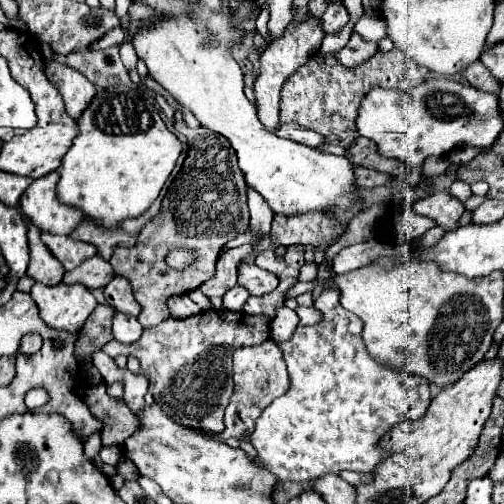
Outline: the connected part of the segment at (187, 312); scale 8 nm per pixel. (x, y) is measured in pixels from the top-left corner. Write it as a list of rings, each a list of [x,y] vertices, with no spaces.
[[[187,295],[171,297],[167,303],[169,303],[171,317],[177,317],[177,319],[185,319],[185,317],[191,317],[191,315],[195,315],[195,313],[201,311],[201,307],[195,305]]]

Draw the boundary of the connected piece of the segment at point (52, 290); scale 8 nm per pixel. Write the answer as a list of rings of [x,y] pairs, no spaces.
[[[35,283],[29,291],[39,307],[39,317],[43,323],[57,331],[77,333],[87,317],[97,307],[95,297],[83,285],[41,285]]]

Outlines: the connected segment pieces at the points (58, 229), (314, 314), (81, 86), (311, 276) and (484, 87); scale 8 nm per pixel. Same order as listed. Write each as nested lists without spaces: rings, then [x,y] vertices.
[[[57,171],[35,179],[23,193],[23,207],[19,201],[19,209],[23,209],[23,215],[35,227],[39,227],[39,231],[53,235],[69,235],[81,223],[83,213],[57,201],[57,179]]]
[[[297,307],[295,309],[297,311],[297,315],[299,315],[299,325],[301,323],[309,323],[309,325],[315,325],[315,323],[319,323],[321,321],[321,313],[317,311],[317,309],[313,309],[313,307]]]
[[[49,61],[45,65],[47,65],[45,75],[55,85],[55,89],[61,93],[67,115],[77,119],[81,111],[87,107],[87,103],[93,99],[93,93],[95,93],[93,83],[89,83],[79,71],[73,71],[71,67],[63,63]]]
[[[314,261],[301,267],[298,276],[299,282],[308,282],[317,279],[319,265]]]
[[[478,60],[461,71],[461,77],[467,79],[470,85],[488,93],[499,94],[501,87],[497,79],[489,73],[489,70]]]

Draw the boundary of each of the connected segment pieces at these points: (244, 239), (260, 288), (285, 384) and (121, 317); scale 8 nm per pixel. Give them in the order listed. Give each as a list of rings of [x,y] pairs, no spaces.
[[[247,186],[247,197],[250,213],[249,223],[251,225],[249,225],[249,229],[245,233],[241,233],[233,241],[229,241],[225,247],[239,247],[239,245],[249,243],[249,241],[259,241],[259,237],[267,235],[269,229],[271,229],[273,213],[269,211],[269,205],[266,204],[264,199],[261,199],[261,195],[257,191],[253,191],[249,186]]]
[[[241,263],[239,265],[239,283],[251,295],[267,295],[277,287],[277,277],[265,269],[259,269],[255,263]]]
[[[265,341],[261,345],[253,347],[237,347],[233,351],[233,395],[229,399],[229,407],[225,411],[225,431],[217,433],[217,441],[227,441],[229,437],[241,439],[245,437],[249,441],[255,421],[261,415],[261,411],[275,399],[285,395],[289,389],[289,375],[285,369],[285,361],[281,357],[281,351],[275,341]]]
[[[115,313],[113,315],[113,337],[119,343],[135,343],[143,333],[143,327],[139,325],[139,321],[131,315],[125,313]]]

